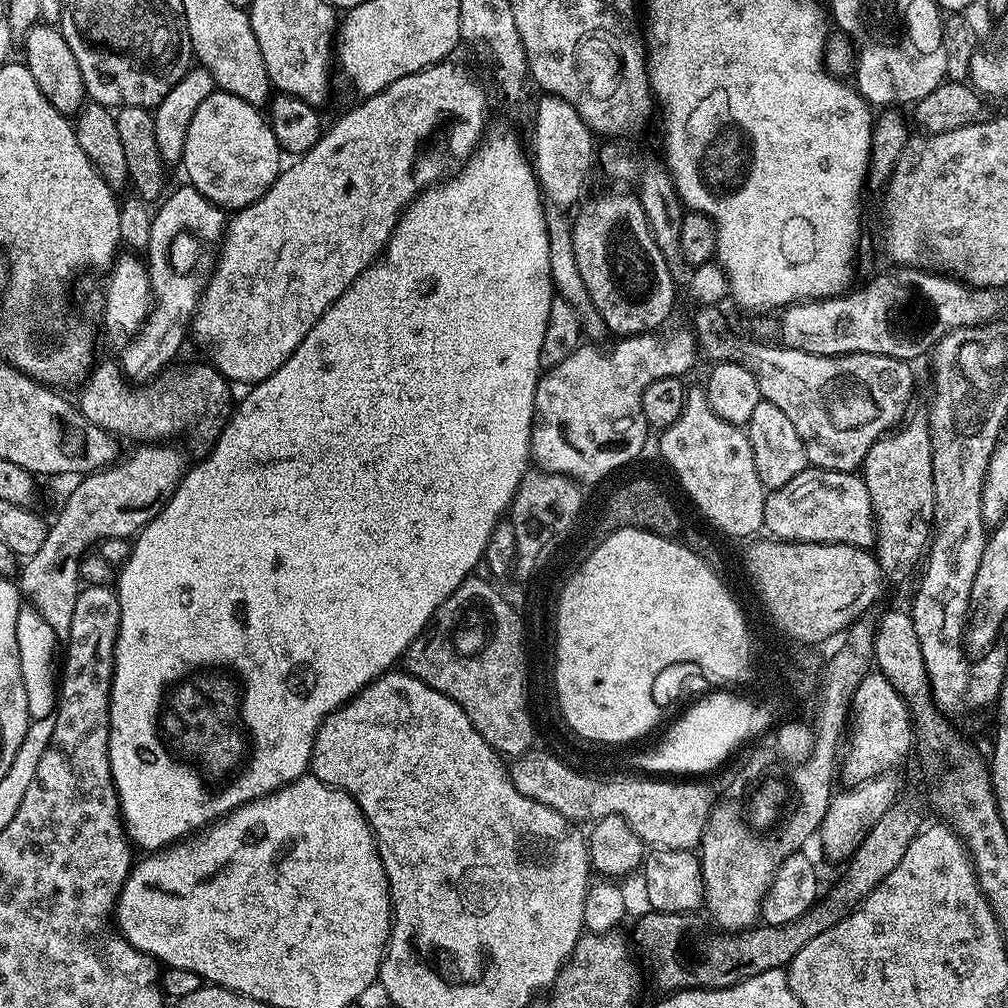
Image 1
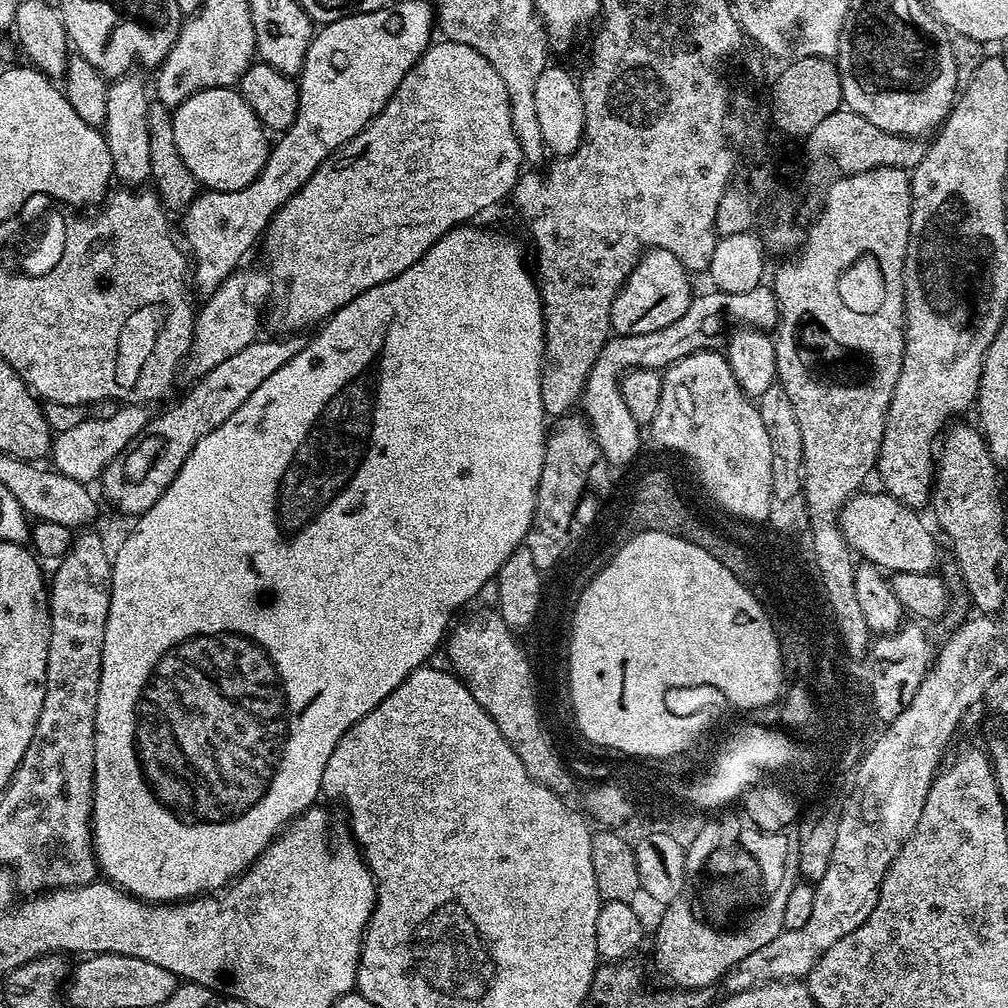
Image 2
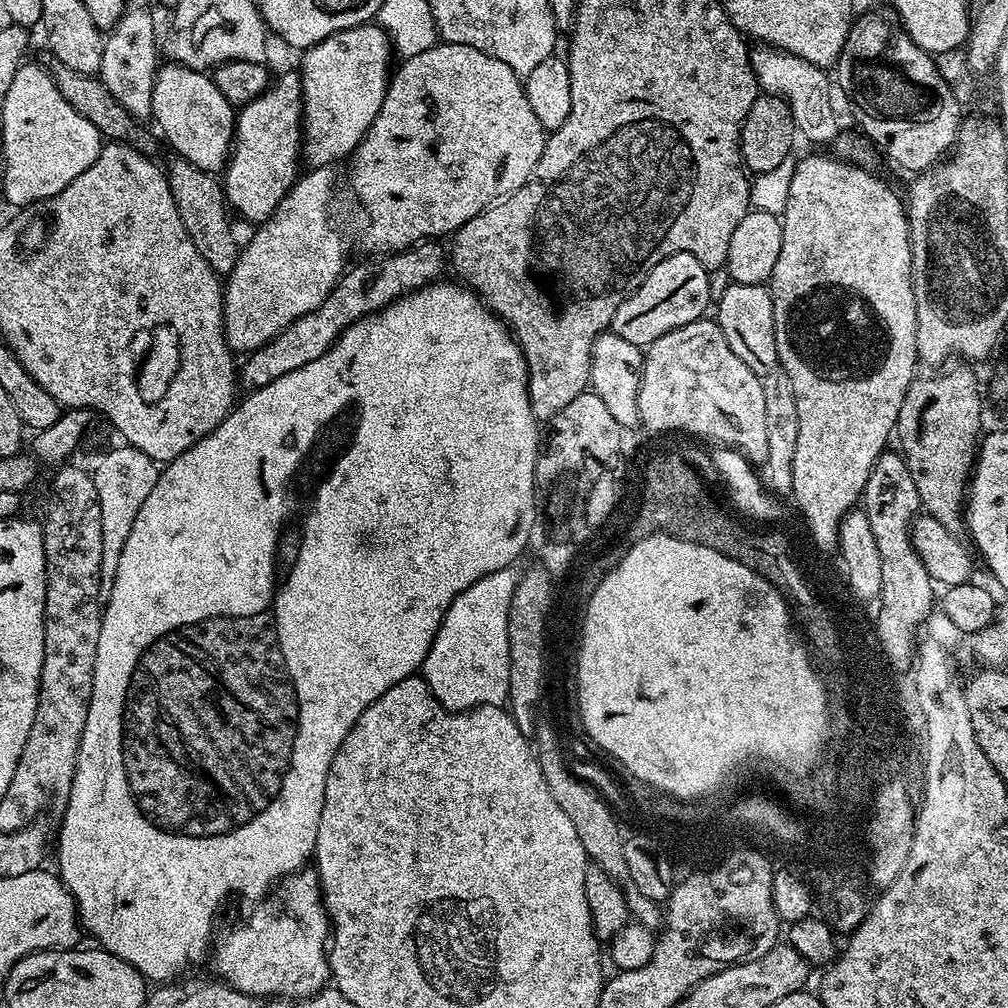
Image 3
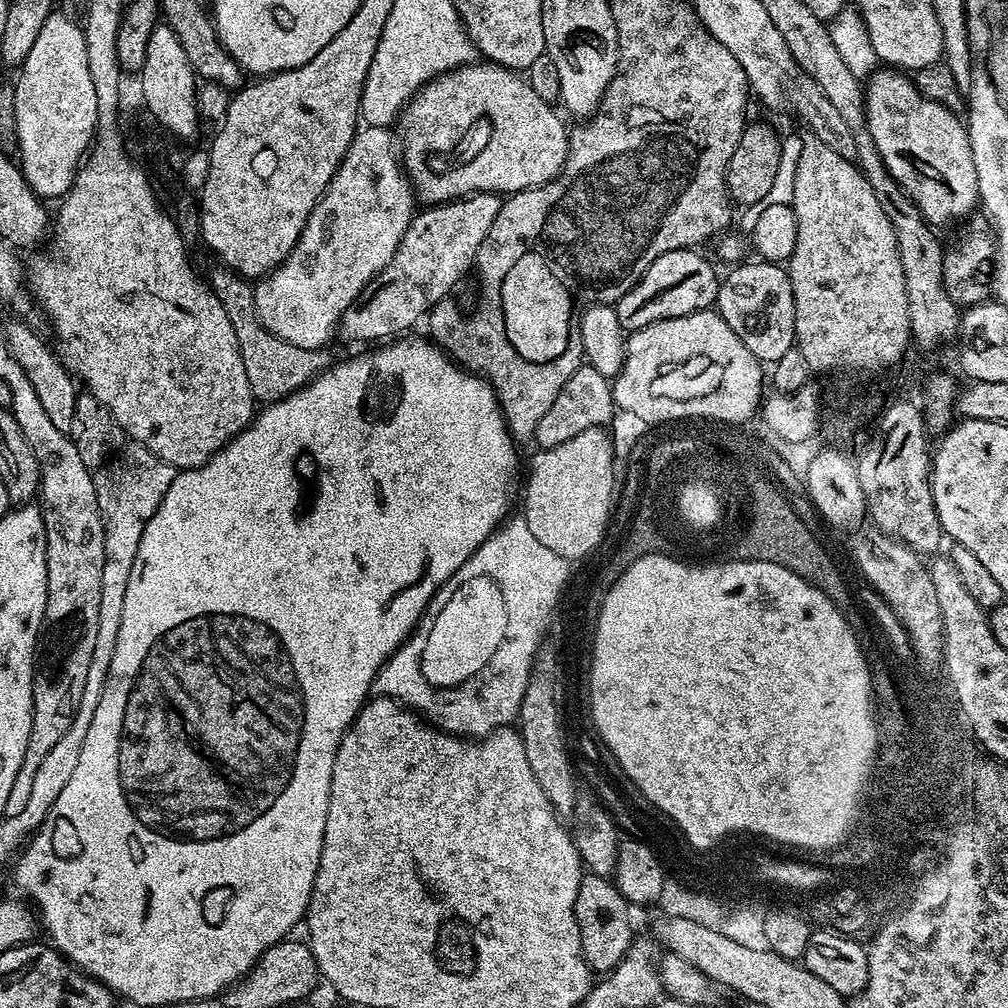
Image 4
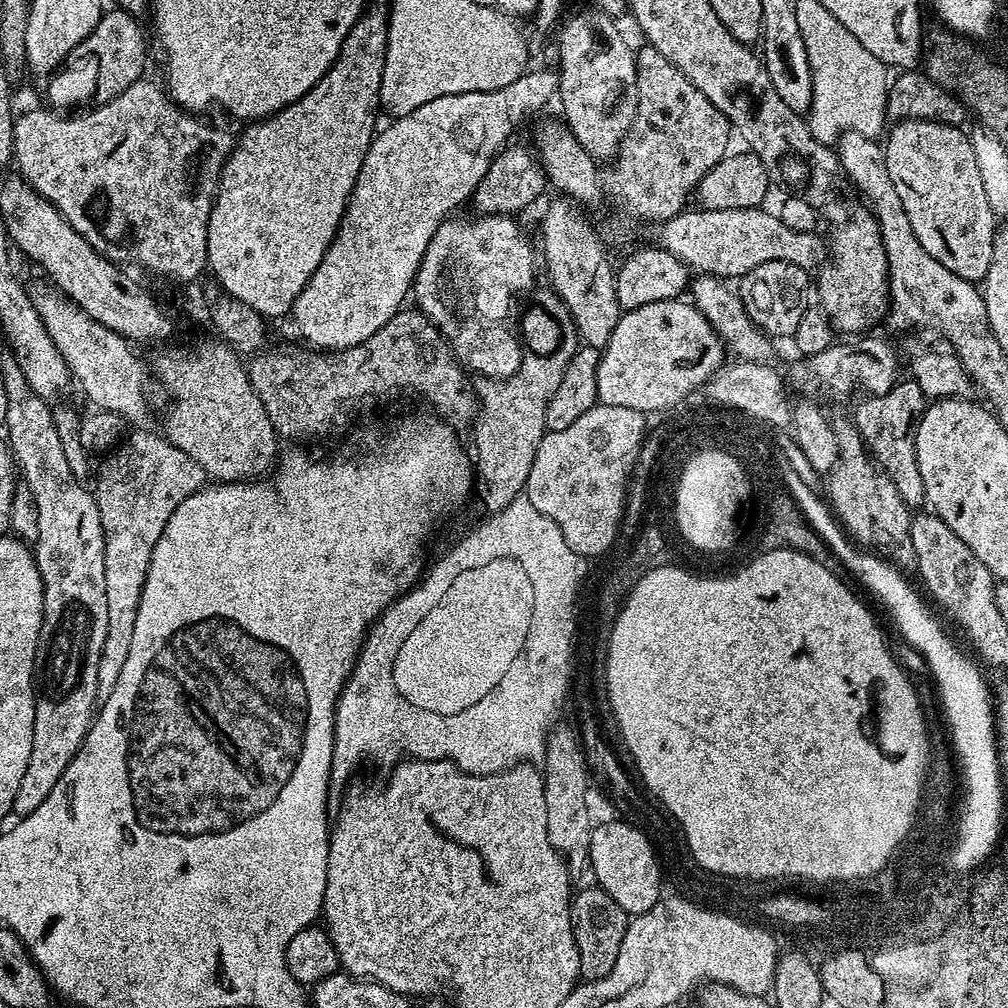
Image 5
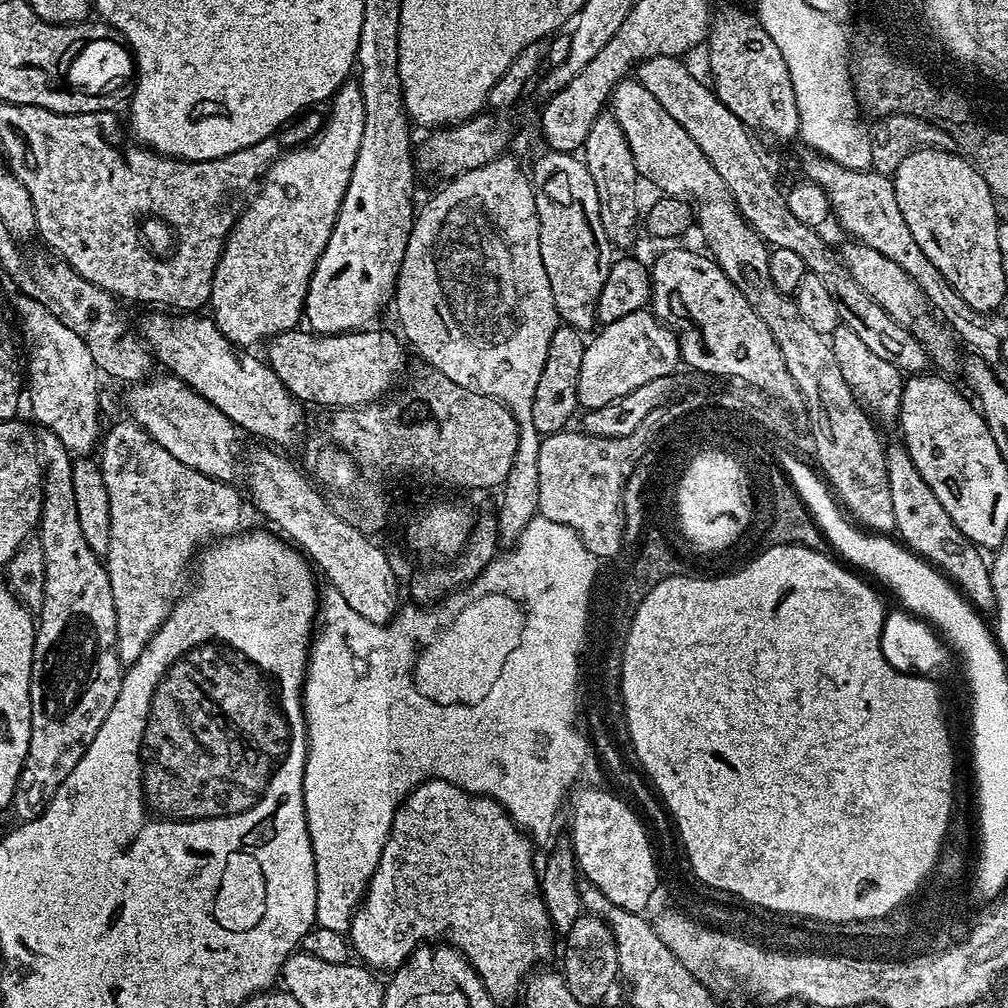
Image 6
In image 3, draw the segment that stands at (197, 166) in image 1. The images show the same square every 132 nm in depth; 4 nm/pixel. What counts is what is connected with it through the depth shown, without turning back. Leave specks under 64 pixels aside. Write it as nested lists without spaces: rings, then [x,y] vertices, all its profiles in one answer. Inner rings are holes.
[[[175,62],[156,69],[151,119],[164,128],[164,136],[175,155],[198,166],[203,172],[219,173],[232,151],[236,112],[234,105],[222,98],[222,90],[208,72],[196,72]]]

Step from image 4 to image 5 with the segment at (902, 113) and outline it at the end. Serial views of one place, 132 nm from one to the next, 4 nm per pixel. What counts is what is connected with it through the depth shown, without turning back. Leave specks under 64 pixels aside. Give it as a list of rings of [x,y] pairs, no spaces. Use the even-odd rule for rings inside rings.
[[[909,119],[893,123],[887,129],[887,136],[888,141],[883,141],[882,144],[886,170],[890,174],[890,182],[894,182],[894,190],[906,209],[906,218],[910,218],[910,226],[922,250],[926,250],[930,258],[942,262],[946,270],[958,274],[958,278],[973,282],[983,281],[990,270],[990,258],[994,254],[998,217],[991,212],[982,188],[982,179],[978,174],[977,159],[974,158],[969,133],[960,126],[940,124],[932,120]]]

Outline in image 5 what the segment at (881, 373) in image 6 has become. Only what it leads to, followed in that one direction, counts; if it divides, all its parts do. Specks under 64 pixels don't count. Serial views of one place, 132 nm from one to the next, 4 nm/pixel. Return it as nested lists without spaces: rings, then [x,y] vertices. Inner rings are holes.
[[[904,379],[881,396],[865,395],[864,401],[856,408],[854,423],[856,433],[863,438],[868,453],[880,465],[880,469],[888,474],[890,482],[894,482],[898,494],[909,509],[916,510],[925,503],[922,474],[918,474],[916,427],[924,413],[926,399],[913,379]]]

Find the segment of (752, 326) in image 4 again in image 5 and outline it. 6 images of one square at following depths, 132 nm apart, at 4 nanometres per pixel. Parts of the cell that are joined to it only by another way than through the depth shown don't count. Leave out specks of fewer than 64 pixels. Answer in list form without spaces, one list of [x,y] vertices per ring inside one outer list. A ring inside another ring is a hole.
[[[764,262],[742,276],[736,286],[737,296],[750,318],[769,337],[795,337],[798,324],[806,309],[804,303],[810,298],[812,280],[809,271],[790,262]]]

